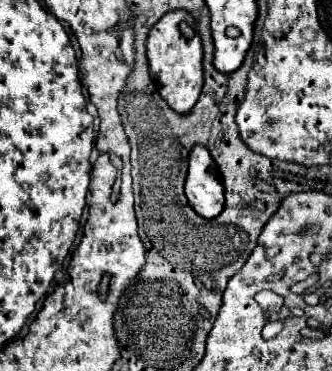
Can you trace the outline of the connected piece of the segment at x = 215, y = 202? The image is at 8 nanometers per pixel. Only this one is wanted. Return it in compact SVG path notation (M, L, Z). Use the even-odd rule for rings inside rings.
M195 146L191 150L185 196L189 206L207 220L219 216L223 210L225 188L219 178L219 168L205 146Z

